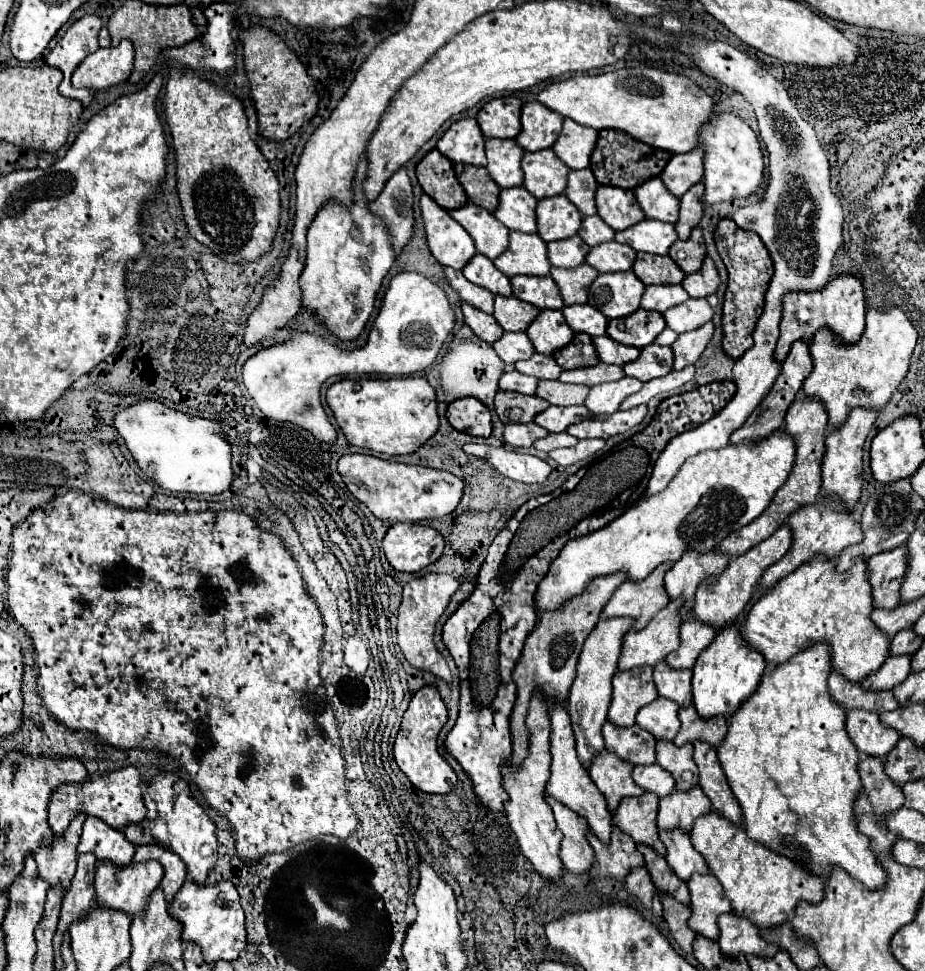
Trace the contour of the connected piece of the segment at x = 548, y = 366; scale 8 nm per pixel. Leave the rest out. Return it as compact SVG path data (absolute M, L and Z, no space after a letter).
M533 354L529 360L519 360L515 368L521 374L529 374L539 380L557 380L559 374L563 372L553 356L541 356L541 354Z

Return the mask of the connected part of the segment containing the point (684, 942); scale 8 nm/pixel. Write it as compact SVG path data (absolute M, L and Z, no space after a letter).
M661 894L663 902L663 918L669 924L671 936L677 940L677 944L685 950L691 952L691 944L695 940L695 932L687 926L687 920L691 916L691 908L685 904L679 904L675 898L669 898L667 894Z

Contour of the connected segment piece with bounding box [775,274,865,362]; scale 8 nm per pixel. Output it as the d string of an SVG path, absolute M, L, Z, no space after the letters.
M841 274L833 280L829 280L821 290L785 294L781 336L779 336L779 342L775 348L775 358L779 362L783 362L795 340L811 340L811 336L821 326L835 330L849 344L853 344L861 338L861 334L865 330L865 288L857 276Z

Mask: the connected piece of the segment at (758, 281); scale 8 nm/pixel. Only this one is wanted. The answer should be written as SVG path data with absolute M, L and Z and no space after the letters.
M723 218L717 224L715 230L715 244L719 250L719 256L723 258L727 270L729 270L729 286L725 292L725 304L723 304L723 348L725 354L731 358L741 358L745 350L753 346L753 330L759 320L759 314L763 314L765 306L765 292L769 286L769 280L773 276L773 260L769 256L769 250L765 248L763 240L755 232L741 230L731 218Z

